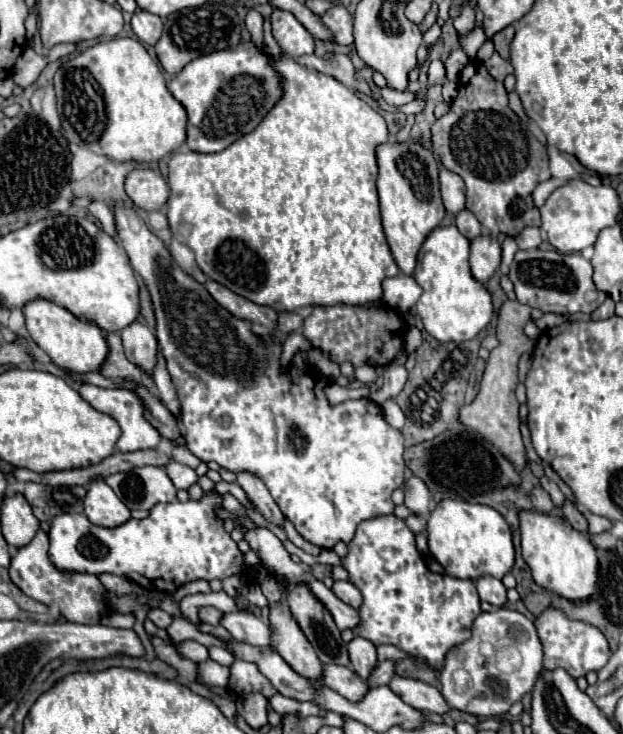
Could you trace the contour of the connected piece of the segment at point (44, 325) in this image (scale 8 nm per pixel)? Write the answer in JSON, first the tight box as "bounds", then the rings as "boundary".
{"bounds":[23,299,109,373],"boundary":[[[35,299],[23,307],[25,315],[25,325],[31,333],[31,339],[43,349],[51,361],[67,371],[73,373],[91,373],[91,371],[101,371],[107,355],[109,355],[109,343],[105,339],[105,333],[101,327],[95,323],[85,323],[79,321],[73,313],[69,313],[65,307],[59,307],[51,301],[45,299]]]}

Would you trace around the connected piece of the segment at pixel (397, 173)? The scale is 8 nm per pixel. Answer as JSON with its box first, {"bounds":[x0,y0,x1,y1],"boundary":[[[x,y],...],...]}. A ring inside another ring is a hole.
{"bounds":[377,143,445,275],"boundary":[[[383,143],[377,147],[377,165],[379,165],[379,203],[383,229],[393,253],[395,263],[401,273],[411,275],[417,263],[417,251],[429,235],[431,229],[441,225],[445,217],[445,207],[439,193],[439,169],[433,151],[425,149],[419,143]]]}

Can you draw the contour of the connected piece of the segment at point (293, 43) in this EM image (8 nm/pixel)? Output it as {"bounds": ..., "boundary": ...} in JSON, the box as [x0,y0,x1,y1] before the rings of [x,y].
{"bounds":[271,9,315,55],"boundary":[[[275,9],[271,15],[271,25],[273,25],[273,37],[277,39],[279,47],[293,55],[313,55],[315,51],[315,39],[313,35],[295,19],[293,13]]]}

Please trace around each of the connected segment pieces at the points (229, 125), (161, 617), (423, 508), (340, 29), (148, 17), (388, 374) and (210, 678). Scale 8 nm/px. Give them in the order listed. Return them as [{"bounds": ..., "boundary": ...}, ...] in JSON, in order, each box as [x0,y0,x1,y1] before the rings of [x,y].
[{"bounds":[169,41,283,153],"boundary":[[[243,41],[233,49],[213,51],[205,57],[197,57],[191,63],[187,63],[183,71],[177,73],[169,81],[169,91],[187,109],[187,115],[189,115],[187,145],[191,147],[191,151],[219,153],[225,147],[229,147],[235,139],[239,139],[241,135],[251,133],[261,123],[261,119],[267,115],[267,111],[279,103],[283,95],[283,79],[277,73],[277,69],[271,65],[269,57],[261,53],[253,41]]]},{"bounds":[147,609,171,627],"boundary":[[[151,609],[151,611],[147,613],[147,617],[149,617],[157,627],[169,627],[169,625],[171,625],[171,615],[165,613],[165,611],[161,611],[161,609]]]},{"bounds":[403,475,431,515],"boundary":[[[413,475],[405,481],[403,491],[405,491],[405,505],[411,509],[411,513],[427,515],[427,505],[431,501],[429,487],[425,487],[425,483],[421,483],[421,479]]]},{"bounds":[321,5,353,45],"boundary":[[[343,5],[331,7],[321,19],[325,27],[333,33],[333,43],[353,45],[353,19]]]},{"bounds":[131,9,163,45],"boundary":[[[137,9],[133,13],[131,27],[133,27],[133,33],[139,37],[141,43],[155,45],[157,39],[161,37],[161,31],[163,31],[163,19],[153,15],[153,13],[147,13],[143,9]]]},{"bounds":[371,363,407,401],"boundary":[[[395,363],[387,365],[383,371],[383,387],[379,391],[373,391],[371,399],[385,401],[385,399],[395,397],[403,389],[405,381],[407,381],[407,371],[403,365],[395,365]]]},{"bounds":[197,659,231,689],"boundary":[[[213,659],[197,663],[197,681],[207,685],[207,687],[227,689],[229,687],[229,677],[231,677],[229,667],[223,667],[223,665],[215,663]]]}]

